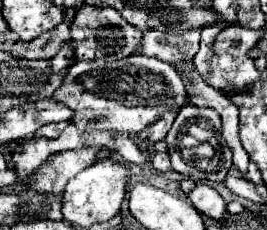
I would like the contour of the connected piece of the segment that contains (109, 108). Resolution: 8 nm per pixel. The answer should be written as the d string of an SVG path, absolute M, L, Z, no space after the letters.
M129 56L119 62L77 62L67 68L63 84L53 92L51 100L73 108L71 124L81 132L103 128L111 132L141 132L157 120L161 112L187 104L187 92L181 76L167 62L149 56Z

